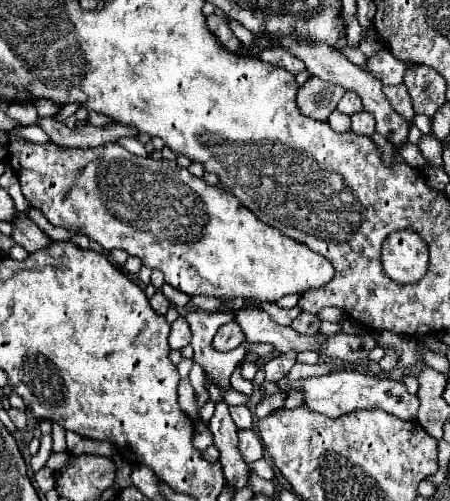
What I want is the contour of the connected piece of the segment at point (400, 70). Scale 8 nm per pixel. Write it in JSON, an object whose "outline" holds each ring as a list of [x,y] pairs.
{"outline":[[[388,49],[374,53],[366,65],[366,69],[374,77],[378,77],[384,85],[400,85],[410,67],[412,67],[412,63],[404,63],[402,59],[396,59]]]}

